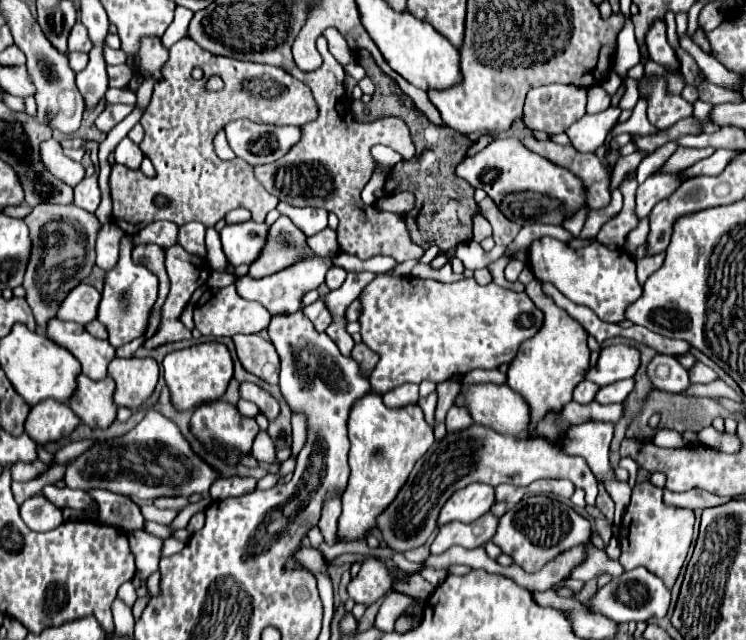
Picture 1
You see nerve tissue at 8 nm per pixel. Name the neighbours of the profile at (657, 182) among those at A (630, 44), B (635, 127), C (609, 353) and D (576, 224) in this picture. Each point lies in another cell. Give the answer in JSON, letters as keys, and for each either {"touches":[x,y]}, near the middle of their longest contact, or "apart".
{"A":"apart","B":"apart","C":"apart","D":"apart"}

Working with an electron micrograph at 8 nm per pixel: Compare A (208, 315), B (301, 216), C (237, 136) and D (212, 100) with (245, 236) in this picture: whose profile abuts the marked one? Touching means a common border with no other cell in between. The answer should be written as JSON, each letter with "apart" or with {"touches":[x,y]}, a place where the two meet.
{"A":"apart","B":"apart","C":"apart","D":{"touches":[256,222]}}

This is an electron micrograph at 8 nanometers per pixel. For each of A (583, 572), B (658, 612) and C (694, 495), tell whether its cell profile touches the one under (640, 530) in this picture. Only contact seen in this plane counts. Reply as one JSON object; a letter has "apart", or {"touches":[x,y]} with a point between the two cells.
{"A":{"touches":[621,564]},"B":{"touches":[651,572]},"C":{"touches":[674,505]}}

